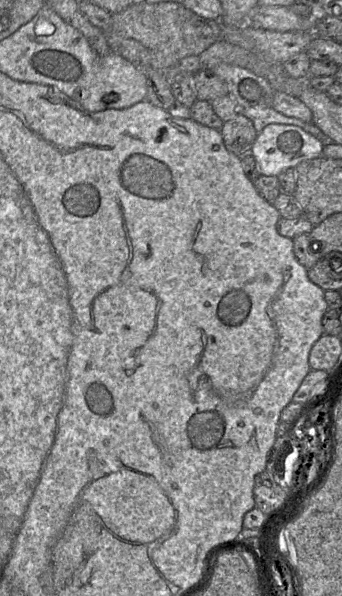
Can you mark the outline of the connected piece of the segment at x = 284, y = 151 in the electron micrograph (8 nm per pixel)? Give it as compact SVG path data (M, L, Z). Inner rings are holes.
M267 125L251 149L261 176L278 176L323 153L323 142L292 125Z

